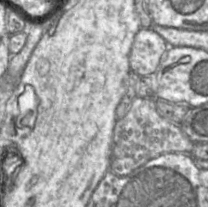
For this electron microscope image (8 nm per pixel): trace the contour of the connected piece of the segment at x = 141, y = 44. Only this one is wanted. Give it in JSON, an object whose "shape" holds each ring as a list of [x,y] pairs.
{"shape":[[[142,27],[135,35],[129,53],[130,69],[141,77],[154,74],[169,45],[150,27]]]}

